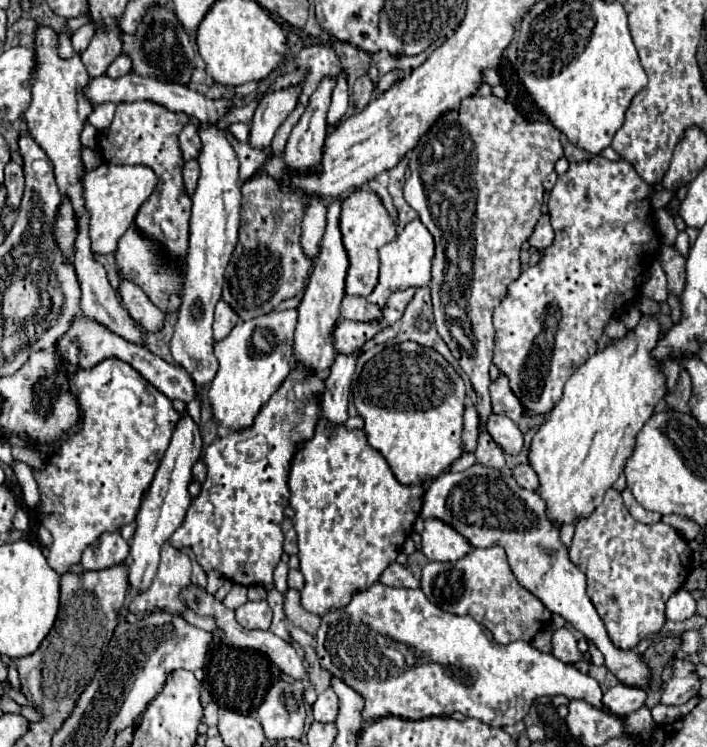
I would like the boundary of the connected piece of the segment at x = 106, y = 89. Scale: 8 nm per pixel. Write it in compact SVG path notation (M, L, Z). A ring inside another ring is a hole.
M131 71L129 75L123 75L121 79L109 79L107 75L97 77L97 79L91 79L89 85L85 87L85 95L87 95L87 99L89 99L91 103L107 103L107 101L111 101L111 103L117 105L117 103L133 103L133 101L138 100L155 101L155 103L161 103L163 107L169 107L171 111L187 113L189 117L195 117L195 119L199 119L199 121L209 121L209 119L219 121L219 119L227 113L227 109L229 109L229 105L231 105L229 99L209 101L209 99L205 99L203 95L191 91L191 89L185 87L185 85L165 83L165 81L159 81L159 79L153 79L153 77L137 75L137 73L133 73L133 71ZM211 105L213 105L213 113L211 113Z

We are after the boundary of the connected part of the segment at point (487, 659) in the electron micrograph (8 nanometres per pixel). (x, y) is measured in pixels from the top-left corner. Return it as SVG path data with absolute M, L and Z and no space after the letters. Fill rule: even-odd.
M373 583L365 591L355 591L351 601L343 609L327 611L321 617L315 641L321 669L329 671L343 683L349 683L349 687L353 687L365 699L365 721L387 715L403 719L425 719L459 711L465 717L487 723L489 727L505 727L519 723L529 713L531 703L543 695L565 695L567 699L583 699L593 707L603 709L603 693L593 677L583 675L573 665L567 665L553 655L531 647L527 641L515 641L507 645L497 643L487 627L479 625L469 615L459 617L441 611L425 597L421 589L397 589L383 583ZM399 643L413 651L415 663L407 663L407 659L399 653ZM455 671L475 671L475 675L453 675Z

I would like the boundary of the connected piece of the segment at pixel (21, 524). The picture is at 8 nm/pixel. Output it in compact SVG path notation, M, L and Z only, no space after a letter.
M17 507L17 513L15 513L15 519L13 519L13 525L15 525L19 531L27 533L27 529L29 529L29 515L27 515L27 511L25 511L23 507Z

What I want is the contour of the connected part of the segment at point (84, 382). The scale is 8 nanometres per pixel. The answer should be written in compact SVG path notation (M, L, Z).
M105 359L93 369L75 373L68 382L71 391L79 397L83 423L77 433L63 441L59 453L51 457L47 467L33 473L41 491L41 505L35 509L35 513L39 515L41 525L45 525L53 535L47 562L59 575L79 563L83 549L95 543L103 531L119 531L121 525L135 521L141 499L149 489L161 455L169 445L173 427L181 419L181 413L173 409L171 399L145 381L131 365L119 359Z

